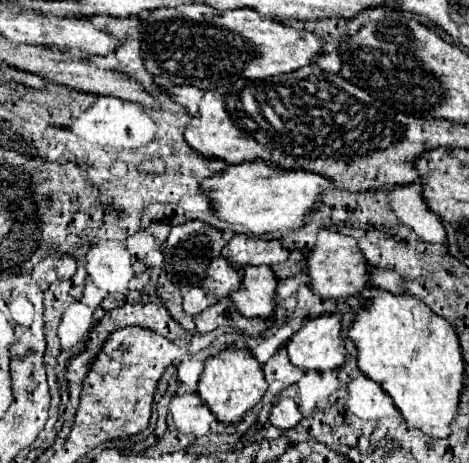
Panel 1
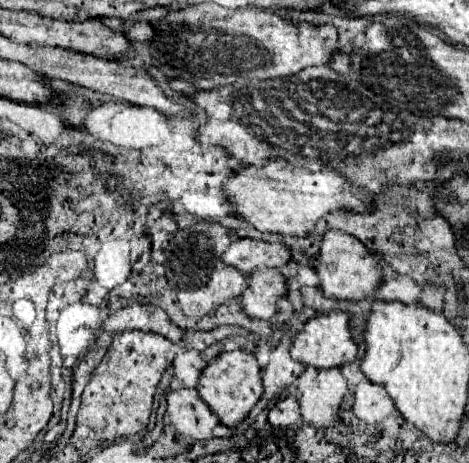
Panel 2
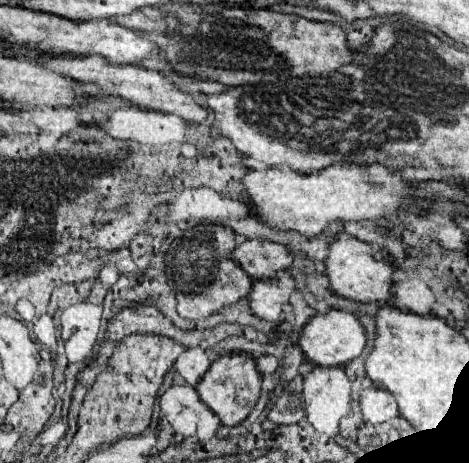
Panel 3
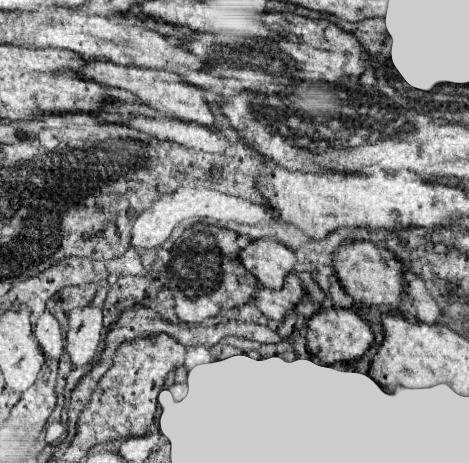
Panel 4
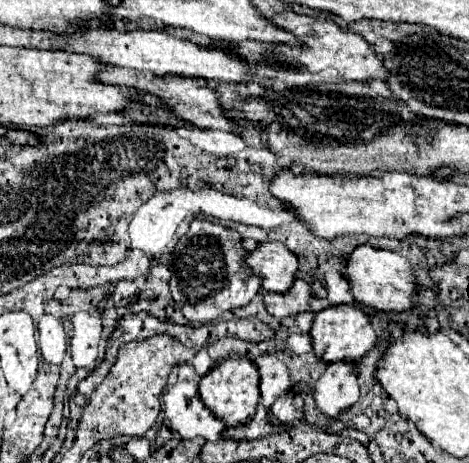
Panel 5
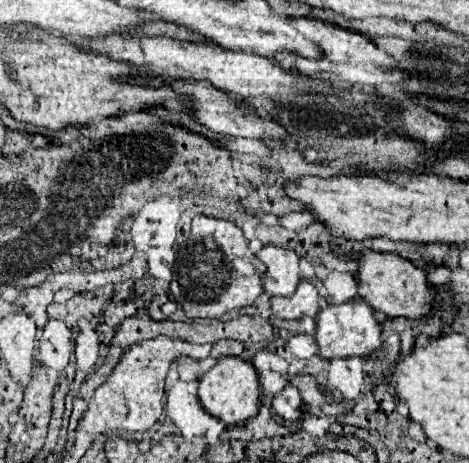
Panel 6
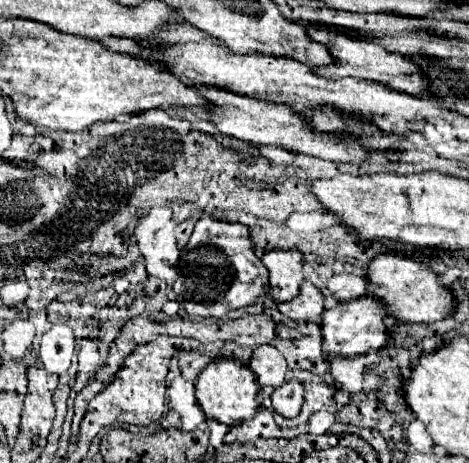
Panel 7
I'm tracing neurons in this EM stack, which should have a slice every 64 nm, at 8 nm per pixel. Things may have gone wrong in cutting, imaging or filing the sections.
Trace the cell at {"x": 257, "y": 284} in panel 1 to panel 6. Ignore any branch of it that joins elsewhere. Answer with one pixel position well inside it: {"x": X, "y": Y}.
{"x": 304, "y": 303}

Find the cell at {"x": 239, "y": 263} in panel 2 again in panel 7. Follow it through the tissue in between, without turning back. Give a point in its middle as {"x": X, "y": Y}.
{"x": 286, "y": 276}

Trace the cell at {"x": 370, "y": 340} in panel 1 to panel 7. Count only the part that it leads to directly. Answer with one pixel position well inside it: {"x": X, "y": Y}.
{"x": 456, "y": 391}

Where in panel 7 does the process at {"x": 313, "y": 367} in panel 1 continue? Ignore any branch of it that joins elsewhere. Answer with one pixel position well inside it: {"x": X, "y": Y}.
{"x": 353, "y": 329}

